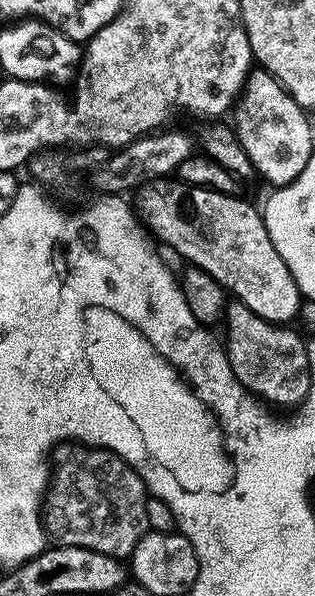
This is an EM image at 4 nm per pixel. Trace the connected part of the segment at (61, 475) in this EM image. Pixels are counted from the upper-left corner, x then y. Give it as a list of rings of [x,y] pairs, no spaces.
[[[80,447],[77,448],[77,453],[72,453],[60,466],[55,466],[54,472],[50,477],[50,484],[46,498],[42,503],[42,524],[49,534],[52,533],[57,537],[57,542],[60,545],[73,545],[74,547],[82,547],[90,551],[98,551],[102,555],[110,555],[111,557],[118,557],[121,559],[131,558],[134,547],[138,547],[138,543],[150,532],[148,528],[148,520],[146,519],[146,503],[149,499],[148,488],[144,486],[144,480],[136,474],[133,469],[126,464],[126,462],[114,453],[110,453],[104,449],[95,447]]]

